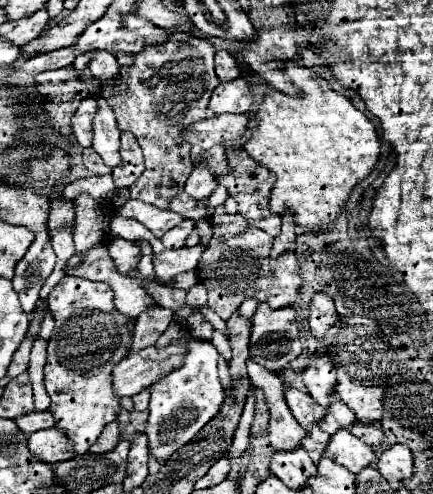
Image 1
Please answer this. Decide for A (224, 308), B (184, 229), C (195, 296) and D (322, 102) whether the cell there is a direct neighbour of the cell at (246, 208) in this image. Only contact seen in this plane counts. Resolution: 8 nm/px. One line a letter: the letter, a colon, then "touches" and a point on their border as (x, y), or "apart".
A: touches (255, 226)
B: apart
C: apart
D: touches (272, 183)

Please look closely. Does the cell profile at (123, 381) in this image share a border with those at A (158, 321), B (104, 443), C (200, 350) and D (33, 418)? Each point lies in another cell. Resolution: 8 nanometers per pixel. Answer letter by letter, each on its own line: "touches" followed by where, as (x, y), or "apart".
A: touches (141, 350)
B: apart
C: touches (173, 368)
D: apart

